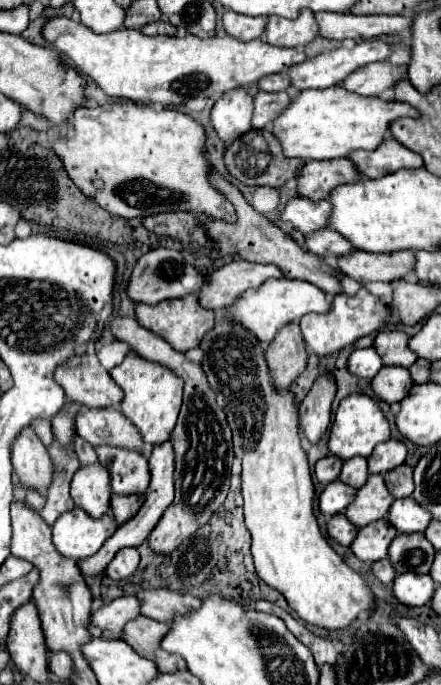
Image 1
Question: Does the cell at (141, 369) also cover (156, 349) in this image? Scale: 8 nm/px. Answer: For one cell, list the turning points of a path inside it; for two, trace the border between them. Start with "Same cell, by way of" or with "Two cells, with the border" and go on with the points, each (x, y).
Two cells, with the border (131, 351), (137, 352), (148, 360), (159, 362), (171, 368), (185, 382), (183, 404), (170, 439)

